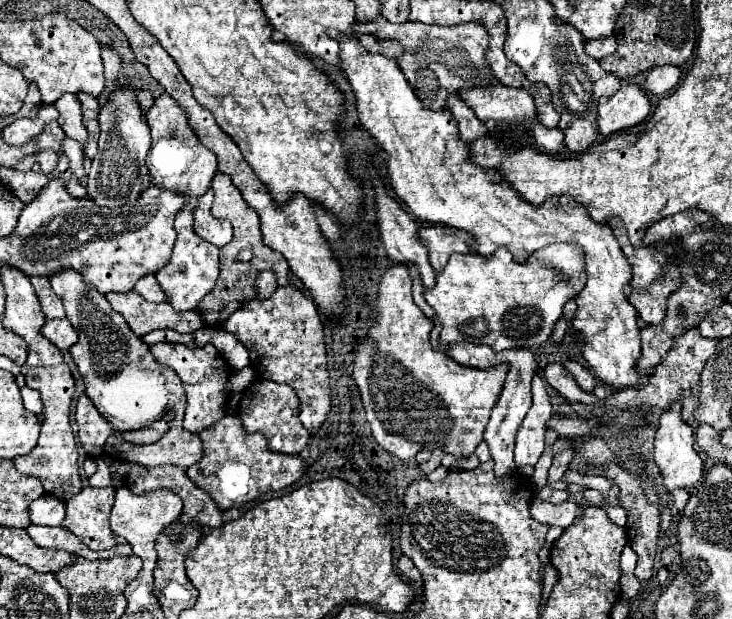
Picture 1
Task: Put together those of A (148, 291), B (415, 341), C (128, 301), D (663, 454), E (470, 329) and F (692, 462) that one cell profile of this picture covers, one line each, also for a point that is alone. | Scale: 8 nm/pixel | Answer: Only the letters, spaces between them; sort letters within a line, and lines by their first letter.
A
B
C
D F
E

